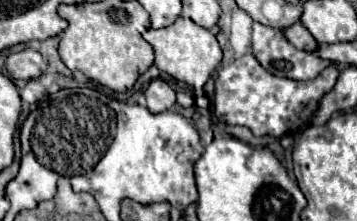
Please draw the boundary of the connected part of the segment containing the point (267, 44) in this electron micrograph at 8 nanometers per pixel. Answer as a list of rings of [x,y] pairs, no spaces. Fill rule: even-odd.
[[[254,23],[252,49],[260,65],[278,77],[306,81],[306,79],[314,79],[322,69],[330,65],[330,61],[326,59],[294,49],[284,39],[280,29],[272,29],[260,23]]]

